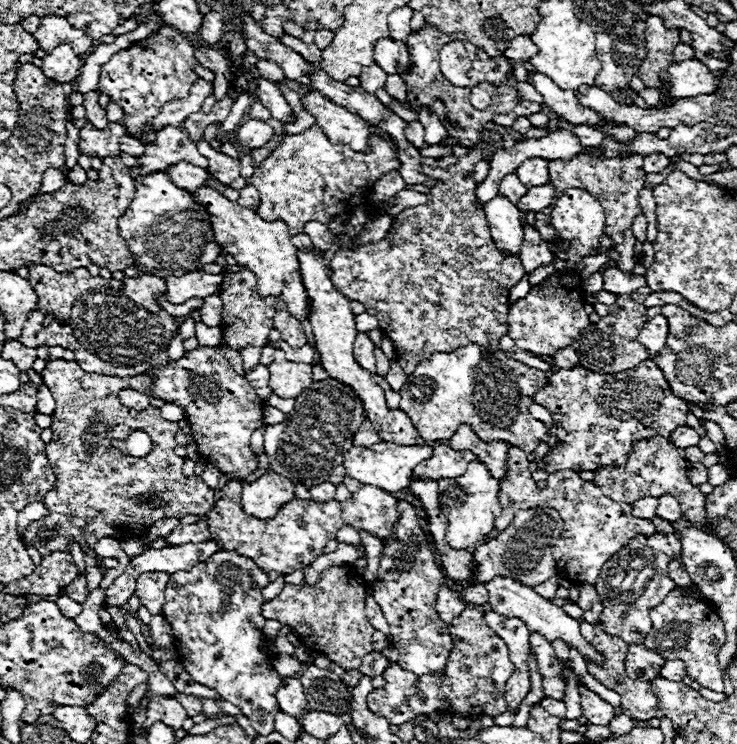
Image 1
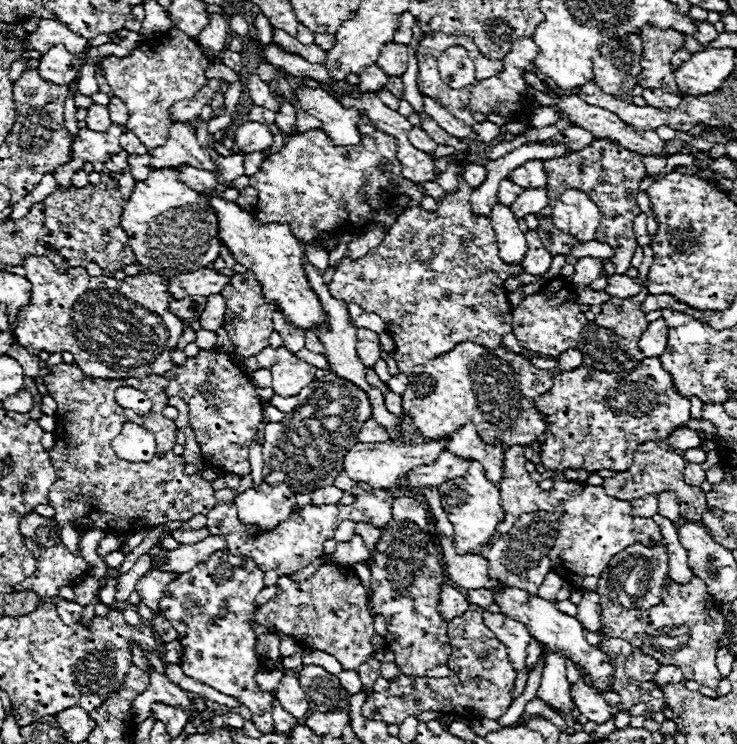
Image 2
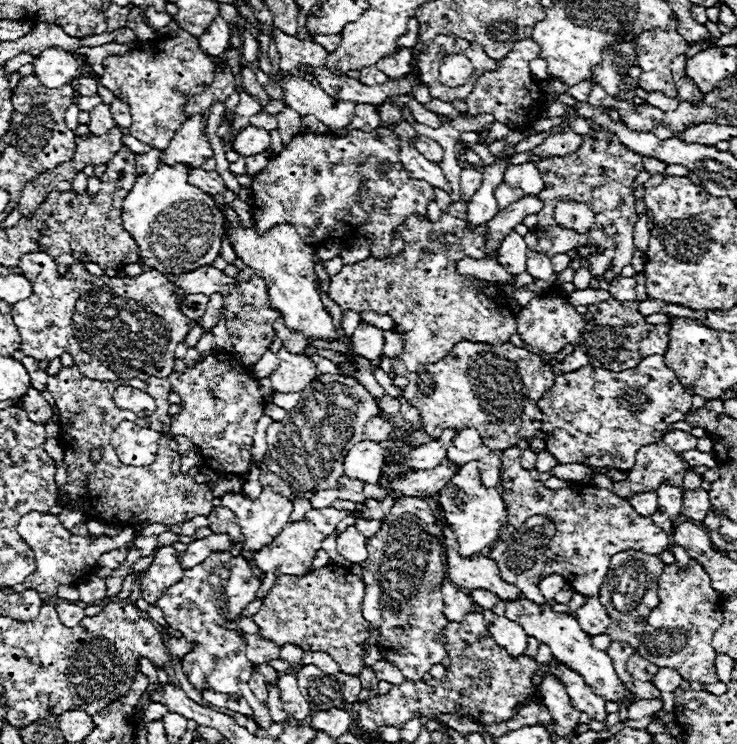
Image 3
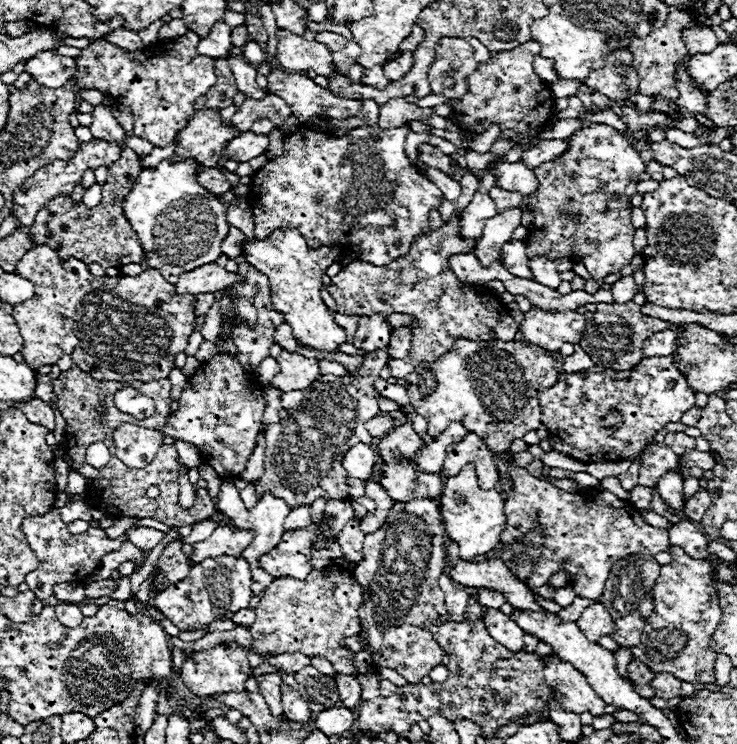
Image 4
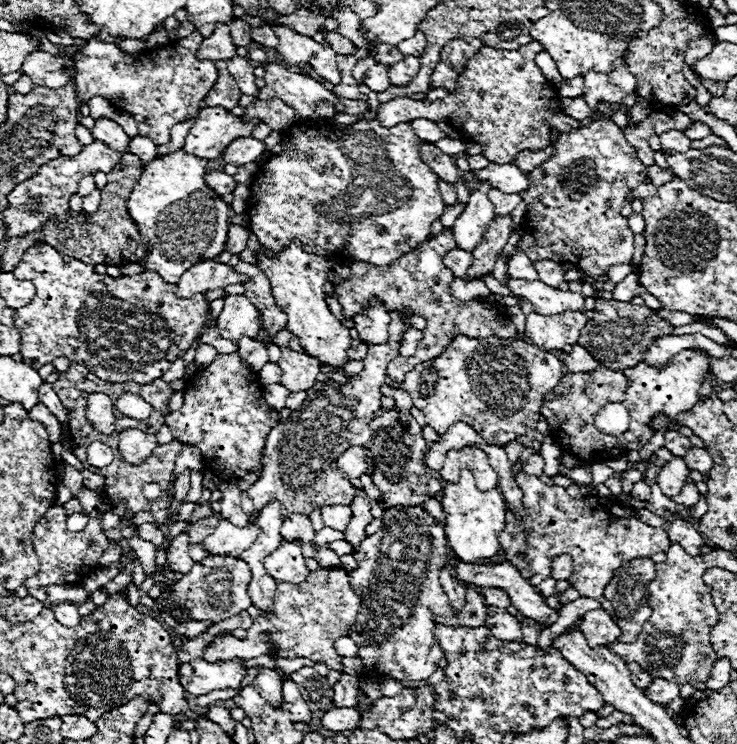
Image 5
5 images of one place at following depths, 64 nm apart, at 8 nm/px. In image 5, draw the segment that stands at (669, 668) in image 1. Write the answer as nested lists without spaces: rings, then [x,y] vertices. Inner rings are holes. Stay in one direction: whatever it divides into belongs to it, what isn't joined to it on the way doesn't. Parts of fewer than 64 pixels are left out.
[[[654,678],[652,684],[646,688],[646,696],[650,700],[656,700],[658,704],[668,704],[670,700],[674,700],[678,694],[678,684],[676,682],[670,682],[670,680],[664,680],[664,678]]]

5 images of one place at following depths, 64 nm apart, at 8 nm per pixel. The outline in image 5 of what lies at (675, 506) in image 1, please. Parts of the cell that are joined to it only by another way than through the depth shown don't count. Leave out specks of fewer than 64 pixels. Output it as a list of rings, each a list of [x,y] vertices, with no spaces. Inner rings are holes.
[[[674,458],[662,468],[656,482],[658,482],[664,496],[668,496],[668,498],[678,496],[682,486],[688,482],[688,466],[684,464],[682,458]]]

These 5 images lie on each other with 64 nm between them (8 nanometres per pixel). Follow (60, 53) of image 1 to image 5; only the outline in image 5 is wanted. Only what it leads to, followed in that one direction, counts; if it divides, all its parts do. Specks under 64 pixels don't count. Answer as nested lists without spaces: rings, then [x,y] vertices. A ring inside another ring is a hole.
[[[42,50],[32,52],[32,56],[28,56],[28,60],[24,60],[22,64],[22,74],[30,76],[36,86],[46,88],[62,88],[72,80],[72,70],[74,60],[52,56]]]

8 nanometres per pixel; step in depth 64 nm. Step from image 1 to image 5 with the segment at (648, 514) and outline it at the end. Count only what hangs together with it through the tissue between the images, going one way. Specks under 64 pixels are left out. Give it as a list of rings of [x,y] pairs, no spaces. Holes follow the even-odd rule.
[[[636,482],[634,488],[632,488],[632,492],[630,492],[630,496],[636,498],[636,500],[646,502],[650,498],[650,486],[646,482]]]

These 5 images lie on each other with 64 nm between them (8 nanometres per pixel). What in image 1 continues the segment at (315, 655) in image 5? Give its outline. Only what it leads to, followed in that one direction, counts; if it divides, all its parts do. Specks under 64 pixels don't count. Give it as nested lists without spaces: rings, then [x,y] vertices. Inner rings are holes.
[[[342,564],[326,568],[316,586],[284,584],[284,590],[276,598],[264,602],[262,614],[266,620],[288,624],[308,650],[326,654],[344,670],[356,670],[362,658],[372,652],[372,634],[376,630],[366,618],[364,600],[364,576],[352,564]]]

